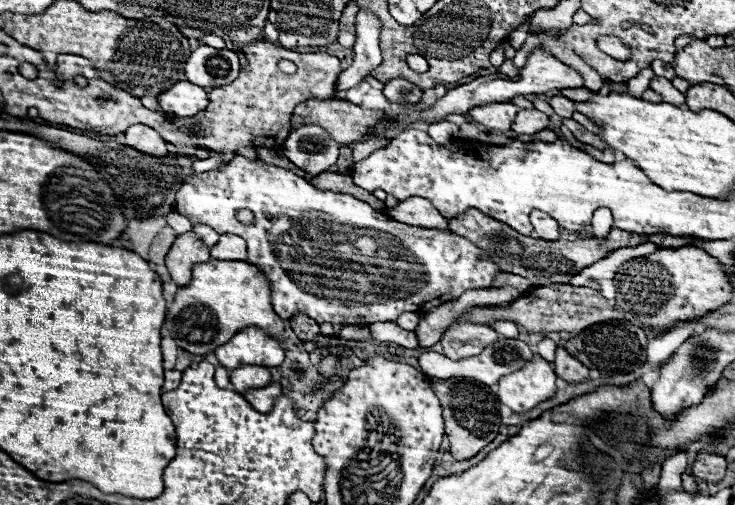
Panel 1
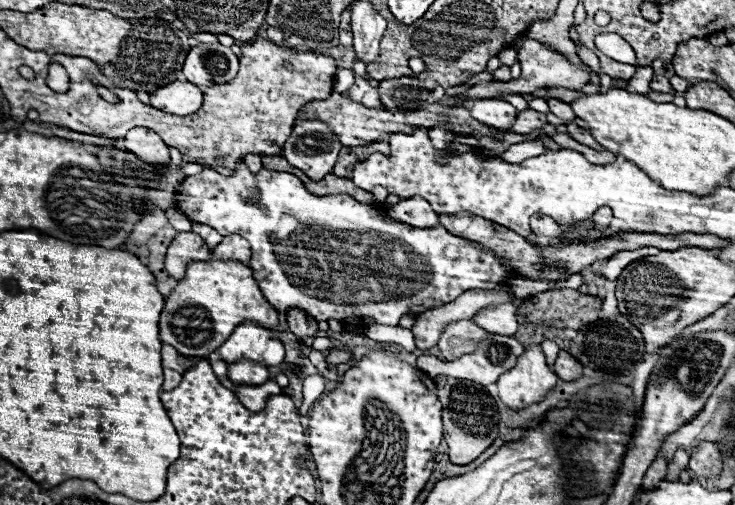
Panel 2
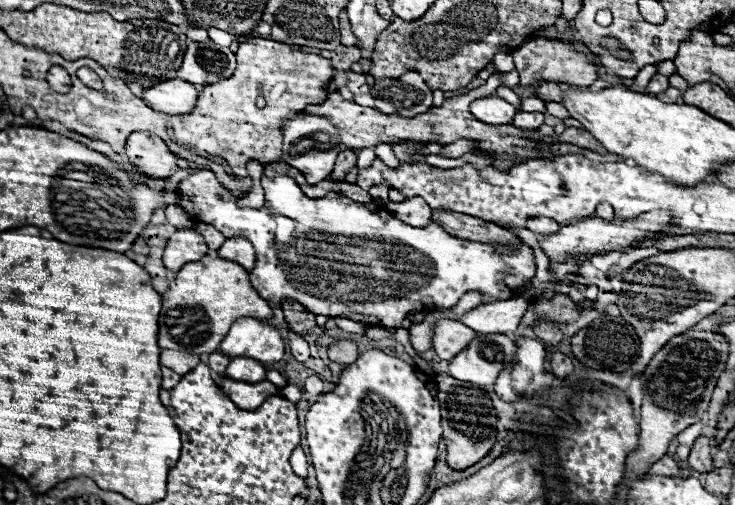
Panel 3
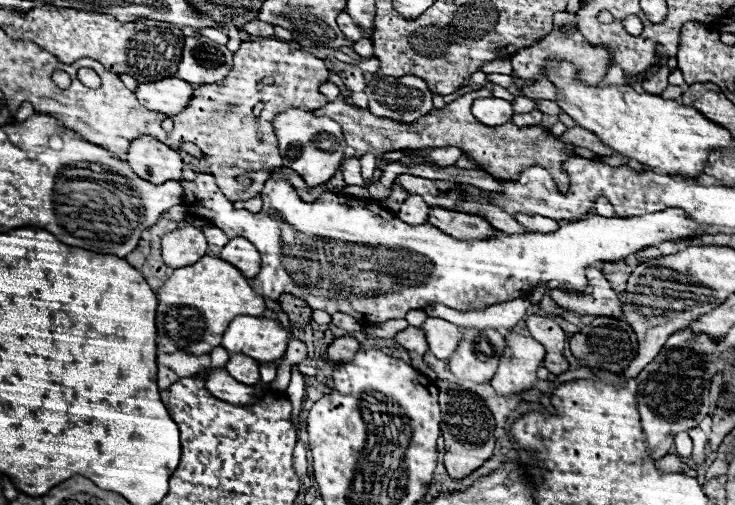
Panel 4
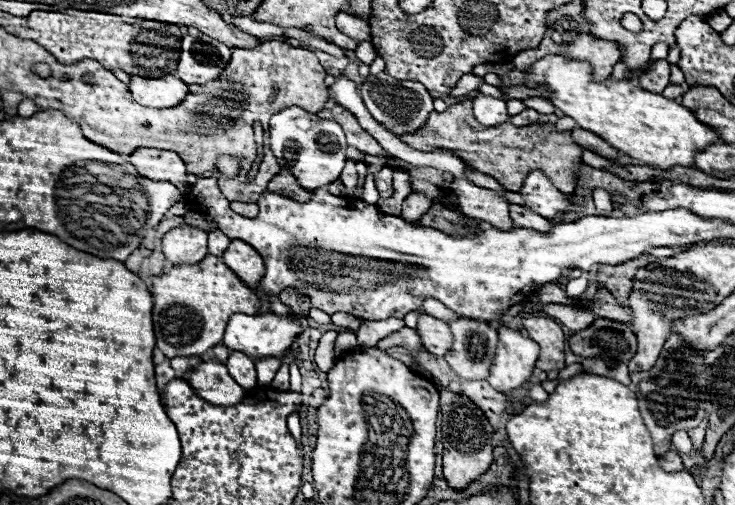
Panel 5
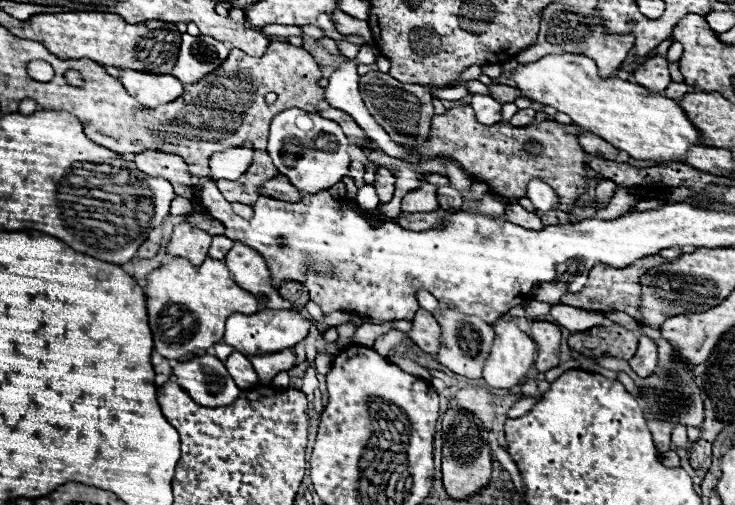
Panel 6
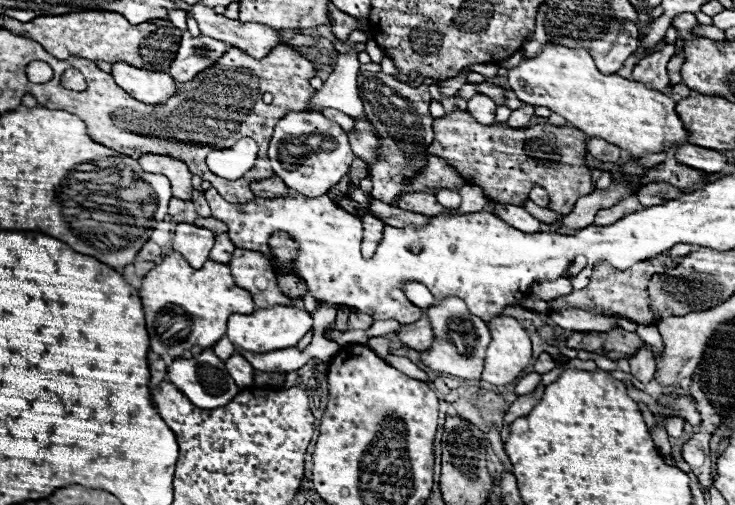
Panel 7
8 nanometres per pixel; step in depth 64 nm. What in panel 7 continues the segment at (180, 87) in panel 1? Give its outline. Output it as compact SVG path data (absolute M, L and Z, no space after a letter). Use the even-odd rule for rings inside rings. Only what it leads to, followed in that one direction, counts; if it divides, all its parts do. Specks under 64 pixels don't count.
M114 62L112 76L120 88L144 104L160 104L176 94L176 84L166 72L150 72L132 68L124 62Z

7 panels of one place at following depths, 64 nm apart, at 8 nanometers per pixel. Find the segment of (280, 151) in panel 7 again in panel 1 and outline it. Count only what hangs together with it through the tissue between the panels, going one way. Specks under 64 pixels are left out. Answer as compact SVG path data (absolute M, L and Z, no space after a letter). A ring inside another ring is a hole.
M306 124L292 130L282 144L284 156L310 176L326 172L334 166L338 150L340 144L332 140L332 136L318 124Z

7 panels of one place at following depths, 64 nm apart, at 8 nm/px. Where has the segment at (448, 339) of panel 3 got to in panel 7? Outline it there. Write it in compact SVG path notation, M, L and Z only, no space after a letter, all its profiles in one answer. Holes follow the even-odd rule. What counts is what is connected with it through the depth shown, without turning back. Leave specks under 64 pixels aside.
M422 314L422 318L420 318L418 322L406 324L406 326L402 326L400 330L396 330L394 334L396 334L396 338L398 338L404 346L408 346L408 348L412 348L412 350L418 350L418 352L428 350L430 344L432 344L432 340L434 340L434 332L432 332L432 328L430 328L430 324L428 324L426 314Z

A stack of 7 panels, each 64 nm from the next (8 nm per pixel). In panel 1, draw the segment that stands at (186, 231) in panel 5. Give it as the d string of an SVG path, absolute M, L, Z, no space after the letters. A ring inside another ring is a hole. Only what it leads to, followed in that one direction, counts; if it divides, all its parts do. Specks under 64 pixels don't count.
M186 232L174 240L166 256L166 266L172 280L178 286L186 286L192 278L192 266L208 260L210 260L210 248L194 232Z

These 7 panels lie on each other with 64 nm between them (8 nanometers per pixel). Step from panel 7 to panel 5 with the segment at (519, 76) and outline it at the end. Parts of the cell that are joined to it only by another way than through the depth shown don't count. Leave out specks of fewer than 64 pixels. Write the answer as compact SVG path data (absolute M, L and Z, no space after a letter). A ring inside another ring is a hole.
M544 56L524 74L524 86L540 88L542 84L550 90L542 98L550 100L566 116L574 118L580 128L594 132L616 150L642 160L648 166L692 168L694 154L718 142L718 134L714 130L698 122L688 108L674 100L652 94L626 80L608 78L604 82L594 82L592 66L588 62L564 56Z

